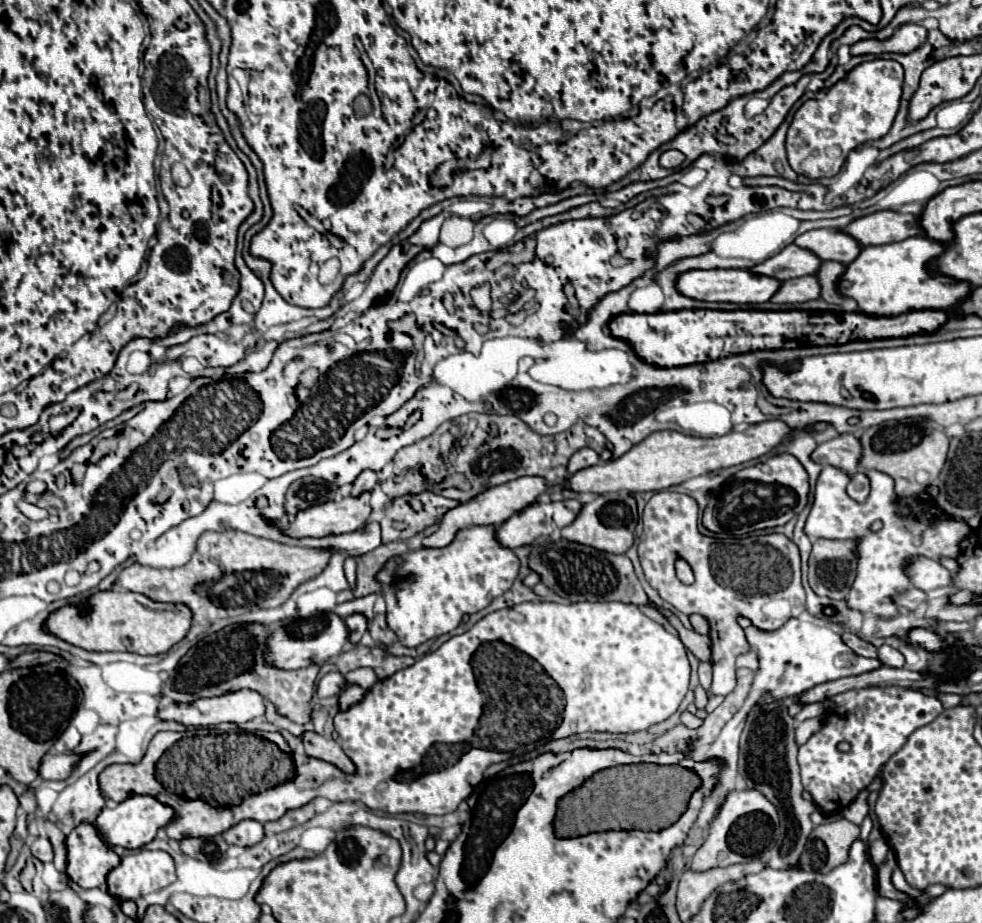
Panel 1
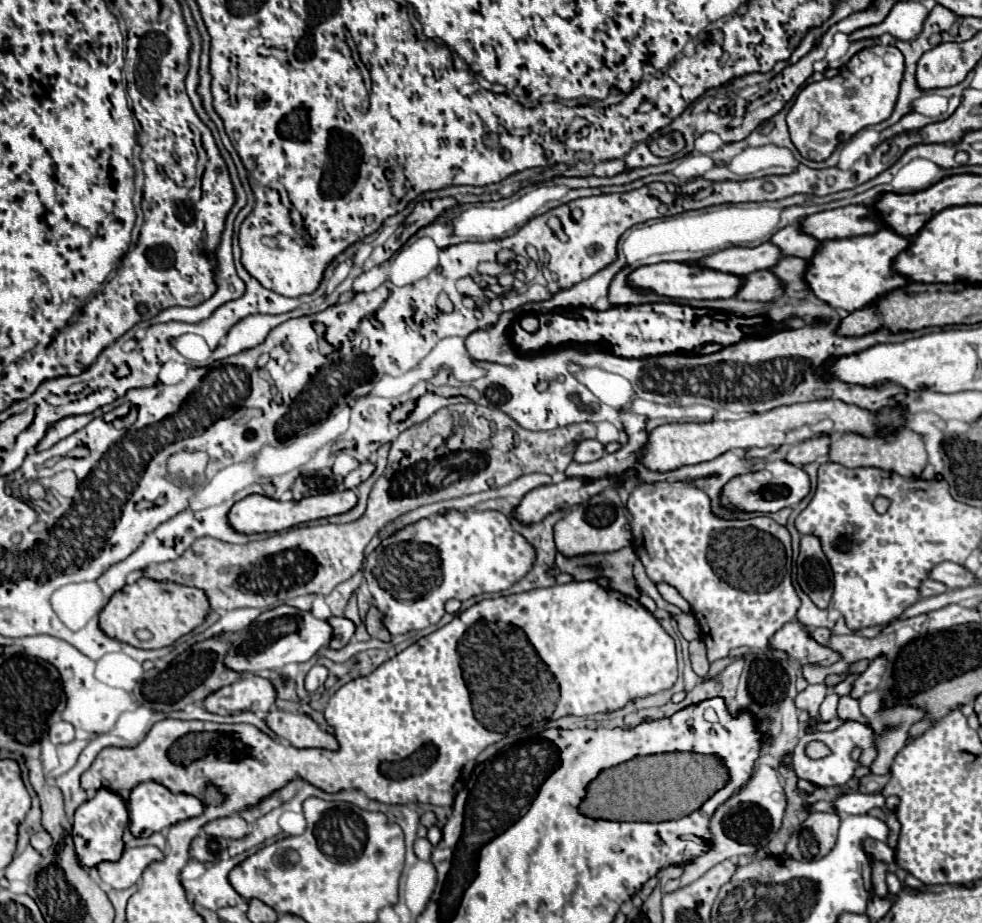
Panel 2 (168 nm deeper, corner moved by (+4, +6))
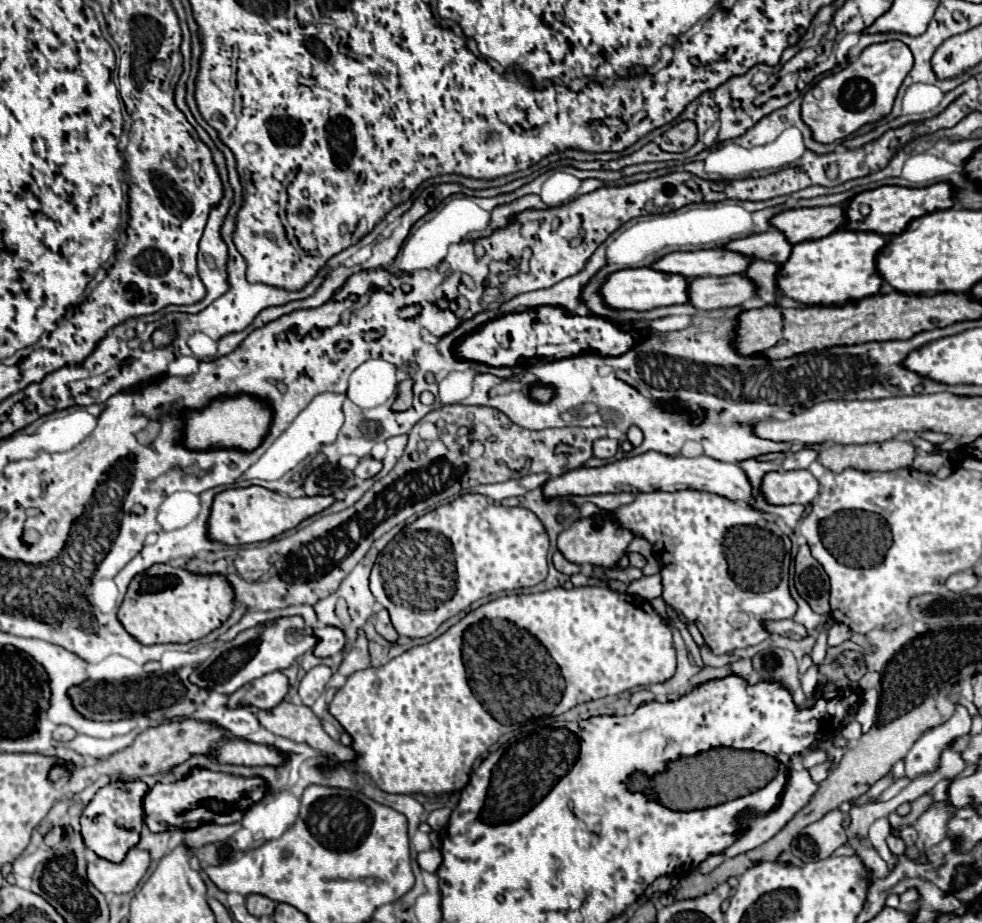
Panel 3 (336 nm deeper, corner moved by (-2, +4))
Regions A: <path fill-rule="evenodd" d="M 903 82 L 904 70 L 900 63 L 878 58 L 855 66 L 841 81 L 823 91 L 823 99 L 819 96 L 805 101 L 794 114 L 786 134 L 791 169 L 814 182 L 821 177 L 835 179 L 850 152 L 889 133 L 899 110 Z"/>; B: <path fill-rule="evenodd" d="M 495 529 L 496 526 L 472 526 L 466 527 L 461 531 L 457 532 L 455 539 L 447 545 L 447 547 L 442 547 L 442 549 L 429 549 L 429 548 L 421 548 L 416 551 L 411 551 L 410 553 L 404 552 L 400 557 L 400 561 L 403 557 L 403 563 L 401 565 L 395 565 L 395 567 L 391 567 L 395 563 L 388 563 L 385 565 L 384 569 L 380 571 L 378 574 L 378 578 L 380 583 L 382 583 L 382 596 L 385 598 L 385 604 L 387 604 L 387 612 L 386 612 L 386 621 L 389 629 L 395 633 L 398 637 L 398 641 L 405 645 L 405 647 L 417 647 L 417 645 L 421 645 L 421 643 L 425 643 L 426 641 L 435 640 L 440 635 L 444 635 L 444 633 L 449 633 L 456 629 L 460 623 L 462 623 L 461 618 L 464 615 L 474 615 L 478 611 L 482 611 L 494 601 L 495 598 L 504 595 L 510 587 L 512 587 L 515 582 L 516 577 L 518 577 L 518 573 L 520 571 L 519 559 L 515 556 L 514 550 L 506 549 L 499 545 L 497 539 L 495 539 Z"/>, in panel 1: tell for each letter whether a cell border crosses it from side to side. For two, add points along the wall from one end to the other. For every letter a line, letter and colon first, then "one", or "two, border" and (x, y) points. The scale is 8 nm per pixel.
A: one
B: one

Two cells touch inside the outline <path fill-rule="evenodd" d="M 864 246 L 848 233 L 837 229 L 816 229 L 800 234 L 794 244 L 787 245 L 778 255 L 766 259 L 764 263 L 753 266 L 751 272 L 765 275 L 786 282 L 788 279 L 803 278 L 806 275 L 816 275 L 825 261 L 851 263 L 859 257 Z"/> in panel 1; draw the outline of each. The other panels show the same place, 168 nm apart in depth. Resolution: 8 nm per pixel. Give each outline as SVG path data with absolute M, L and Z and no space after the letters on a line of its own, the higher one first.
M816 229L800 234L794 245L815 252L823 262L851 263L859 257L864 246L848 233L837 229Z
M791 244L784 247L778 255L766 259L764 263L753 266L751 272L786 282L788 279L816 275L823 261L815 252Z

